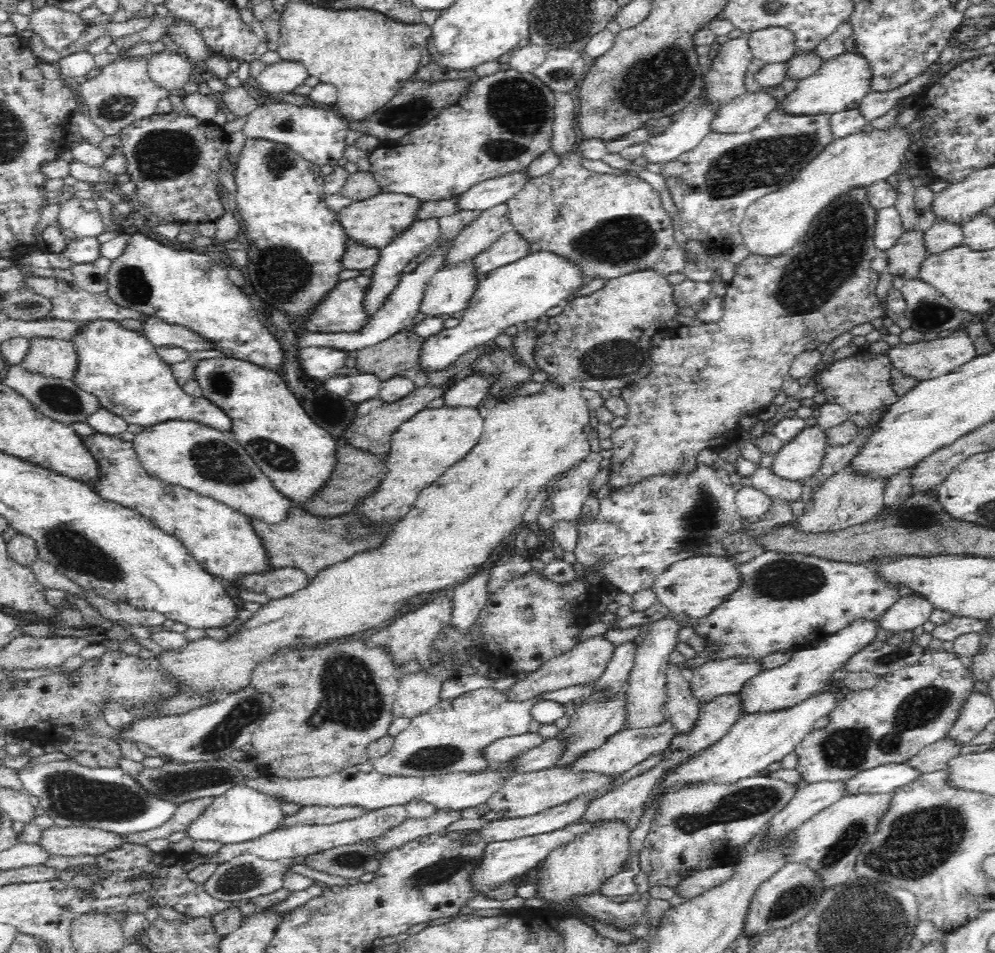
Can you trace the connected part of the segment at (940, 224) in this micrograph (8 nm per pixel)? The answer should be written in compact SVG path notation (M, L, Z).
M937 216L924 236L928 252L946 250L964 243L964 224L958 219Z

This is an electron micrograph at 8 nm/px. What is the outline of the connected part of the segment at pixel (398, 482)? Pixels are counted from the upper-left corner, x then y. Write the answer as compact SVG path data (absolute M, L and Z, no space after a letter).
M449 405L440 408L422 408L403 422L391 436L391 450L388 452L389 476L380 490L366 498L358 511L370 515L378 524L404 516L416 500L418 493L447 468L462 460L478 442L483 433L483 418L476 406Z

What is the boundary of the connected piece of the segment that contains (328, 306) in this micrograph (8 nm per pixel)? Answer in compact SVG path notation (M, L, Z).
M364 275L342 281L303 328L340 334L360 332L371 317L366 296L370 294L373 282L373 276Z

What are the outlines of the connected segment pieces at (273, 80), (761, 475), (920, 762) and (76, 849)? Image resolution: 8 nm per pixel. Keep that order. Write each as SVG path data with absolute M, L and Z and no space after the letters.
M283 61L277 66L268 66L266 71L256 79L262 93L270 97L284 97L294 94L308 80L308 72L302 64Z
M756 467L756 470L749 474L752 479L752 487L761 490L774 497L786 497L791 501L800 497L802 484L796 481L783 479L781 476L774 473L772 467Z
M944 737L923 748L908 760L914 767L927 772L948 768L950 760L969 750L968 744L952 737Z
M59 825L46 829L42 834L42 840L40 840L40 846L58 856L86 854L86 856L98 857L130 843L128 835L120 832Z

